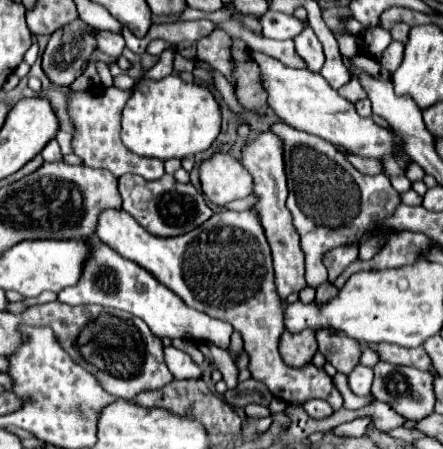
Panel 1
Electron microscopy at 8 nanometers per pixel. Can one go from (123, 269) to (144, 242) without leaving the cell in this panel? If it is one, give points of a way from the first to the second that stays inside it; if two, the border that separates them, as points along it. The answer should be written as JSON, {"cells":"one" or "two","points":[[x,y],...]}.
{"cells":"two","points":[[95,235],[104,244],[118,252],[120,256],[136,262],[136,264],[151,272],[154,278],[157,278],[166,288],[172,290],[174,294]]}

